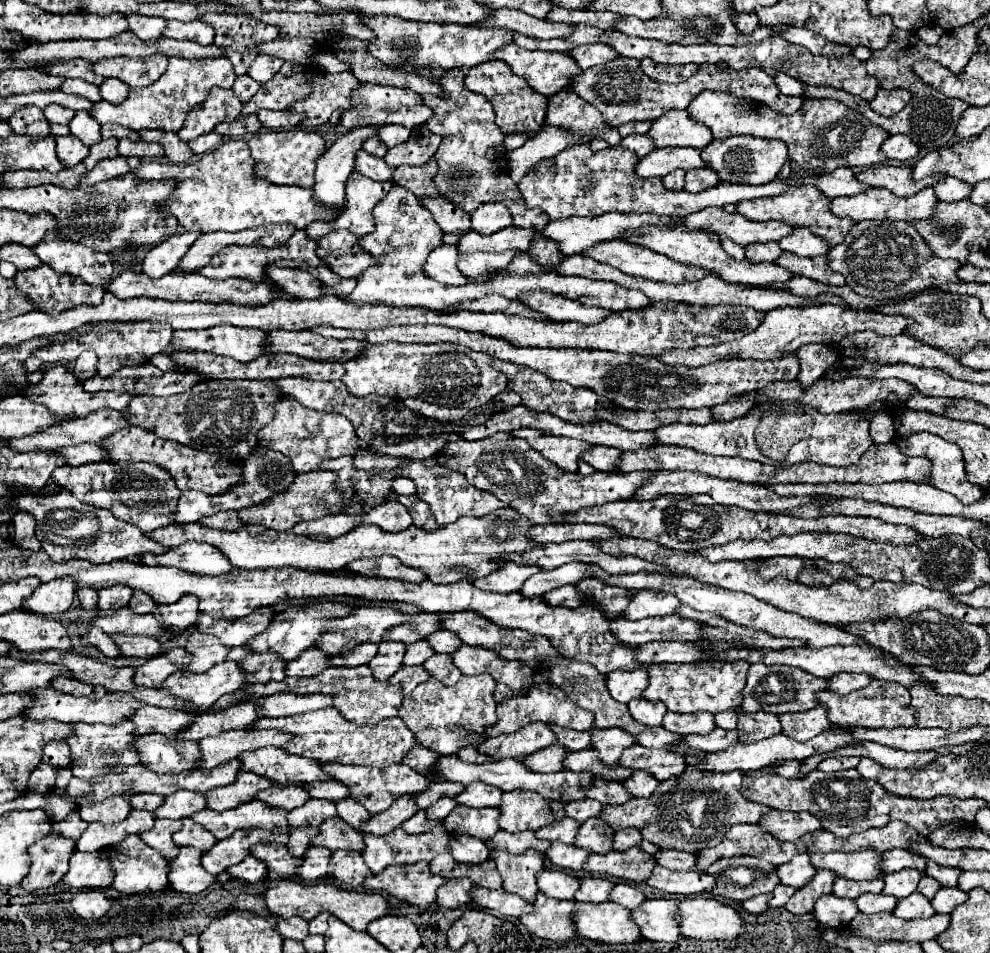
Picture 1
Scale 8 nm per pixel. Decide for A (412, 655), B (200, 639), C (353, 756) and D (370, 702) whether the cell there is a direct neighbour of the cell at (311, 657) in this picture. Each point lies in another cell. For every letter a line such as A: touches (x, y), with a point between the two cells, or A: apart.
A: apart
B: apart
C: apart
D: touches (308, 676)

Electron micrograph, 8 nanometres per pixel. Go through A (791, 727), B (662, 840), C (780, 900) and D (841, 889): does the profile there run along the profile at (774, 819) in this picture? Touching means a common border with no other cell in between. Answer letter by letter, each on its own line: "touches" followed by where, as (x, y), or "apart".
A: apart
B: touches (762, 816)
C: apart
D: apart

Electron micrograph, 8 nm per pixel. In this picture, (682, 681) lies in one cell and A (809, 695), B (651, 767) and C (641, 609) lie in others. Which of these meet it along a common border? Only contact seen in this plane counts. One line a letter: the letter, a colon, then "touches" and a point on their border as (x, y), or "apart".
A: touches (743, 687)
B: apart
C: apart

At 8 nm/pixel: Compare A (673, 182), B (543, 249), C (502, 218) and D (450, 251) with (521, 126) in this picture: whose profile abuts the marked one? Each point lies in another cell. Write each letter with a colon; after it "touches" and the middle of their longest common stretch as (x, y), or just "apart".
A: apart
B: touches (487, 100)
C: apart
D: apart

